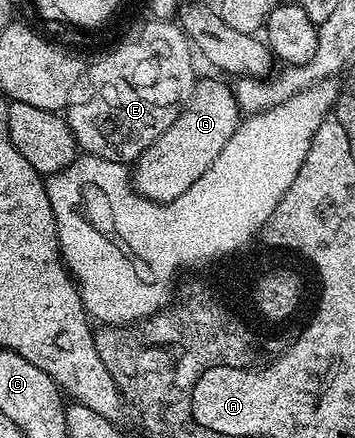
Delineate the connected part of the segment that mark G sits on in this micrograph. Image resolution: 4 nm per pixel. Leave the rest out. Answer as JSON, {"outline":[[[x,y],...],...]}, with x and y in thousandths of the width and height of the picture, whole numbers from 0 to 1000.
{"outline":[[[555,180],[546,215],[507,253],[501,269],[465,301],[445,306],[445,315],[434,315],[434,324],[423,324],[417,340],[377,370],[366,409],[383,436],[414,457],[431,457],[437,466],[476,466],[490,461],[490,452],[513,452],[513,443],[524,443],[524,434],[535,434],[535,425],[546,425],[546,416],[558,416],[558,406],[569,406],[569,397],[592,388],[603,361],[625,352],[625,333],[648,324],[665,295],[676,290],[679,272],[676,235],[665,228],[651,189],[639,192],[631,183]]]}

